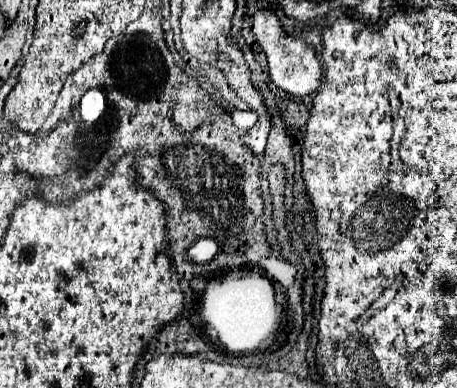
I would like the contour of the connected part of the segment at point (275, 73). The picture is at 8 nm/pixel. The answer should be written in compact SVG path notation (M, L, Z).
M267 10L257 12L251 18L251 24L253 24L253 34L255 34L261 50L267 54L269 76L271 76L273 84L293 96L307 96L307 94L317 92L321 86L321 62L315 54L315 48L303 40L295 40L295 38L287 36L283 32L277 16Z

